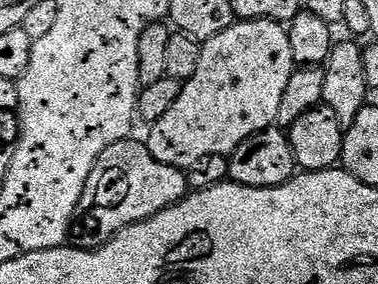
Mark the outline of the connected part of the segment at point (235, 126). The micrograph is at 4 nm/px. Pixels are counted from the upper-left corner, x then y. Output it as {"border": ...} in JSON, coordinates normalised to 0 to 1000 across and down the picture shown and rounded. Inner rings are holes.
{"border":[[[728,67],[622,74],[603,102],[593,102],[593,116],[571,116],[571,130],[534,151],[519,257],[481,292],[476,342],[466,342],[455,384],[444,384],[444,398],[434,398],[434,412],[423,412],[423,426],[394,451],[397,479],[381,489],[386,521],[402,553],[413,553],[413,567],[484,595],[513,588],[519,567],[540,553],[603,553],[638,504],[656,496],[656,482],[733,437],[751,310],[780,243],[767,113],[749,85]]]}

